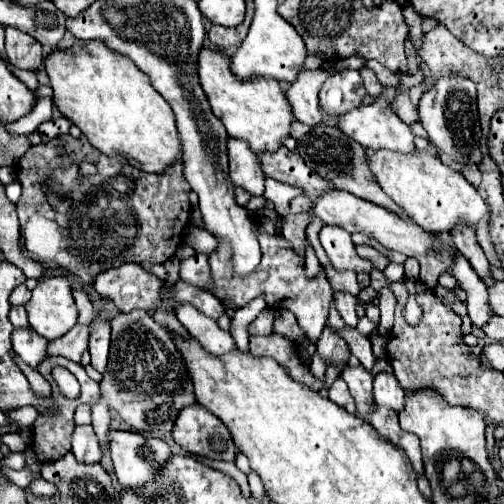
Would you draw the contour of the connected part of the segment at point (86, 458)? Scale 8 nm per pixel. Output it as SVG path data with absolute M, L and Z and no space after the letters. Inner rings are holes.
M77 426L73 432L73 454L83 464L95 464L101 460L99 440L93 432L93 426Z

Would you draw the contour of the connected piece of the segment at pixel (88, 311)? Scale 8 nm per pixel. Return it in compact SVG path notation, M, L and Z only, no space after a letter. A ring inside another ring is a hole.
M75 290L73 298L75 298L75 304L79 308L79 322L81 324L89 324L95 318L95 308L93 308L89 296L83 290Z

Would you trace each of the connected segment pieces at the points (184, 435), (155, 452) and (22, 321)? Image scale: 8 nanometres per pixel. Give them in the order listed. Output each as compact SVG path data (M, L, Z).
M201 404L185 406L179 412L173 426L173 438L187 452L235 462L235 446L229 430Z
M123 430L109 432L109 452L115 474L125 488L137 488L149 482L171 456L163 440Z
M13 306L9 310L9 320L11 320L13 326L27 326L29 324L27 322L27 312L25 312L23 306Z

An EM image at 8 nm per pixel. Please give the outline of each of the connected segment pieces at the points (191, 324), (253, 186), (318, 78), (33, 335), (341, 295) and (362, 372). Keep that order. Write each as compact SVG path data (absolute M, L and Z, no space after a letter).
M179 304L175 308L175 316L189 330L189 334L201 342L201 346L207 352L219 356L219 354L231 352L235 348L231 334L221 330L215 320L211 320L209 316L199 312L193 304Z
M227 138L229 154L229 178L235 186L241 186L251 196L263 196L265 174L257 164L257 156L249 150L245 140Z
M305 70L285 92L299 122L307 126L317 126L323 122L323 110L319 106L319 88L327 80L327 72Z
M15 328L11 334L11 344L13 350L23 358L25 364L31 368L37 368L41 360L45 360L45 348L47 348L47 338L39 336L33 328Z
M335 292L335 306L337 306L337 312L341 314L341 318L347 322L347 326L355 328L357 320L359 320L355 314L357 298L349 292Z
M347 366L343 372L341 372L341 378L347 382L349 386L349 392L353 394L355 398L355 404L357 404L357 412L363 420L367 420L367 414L369 414L369 408L371 408L371 398L373 398L373 376L369 370L365 370L363 366Z

